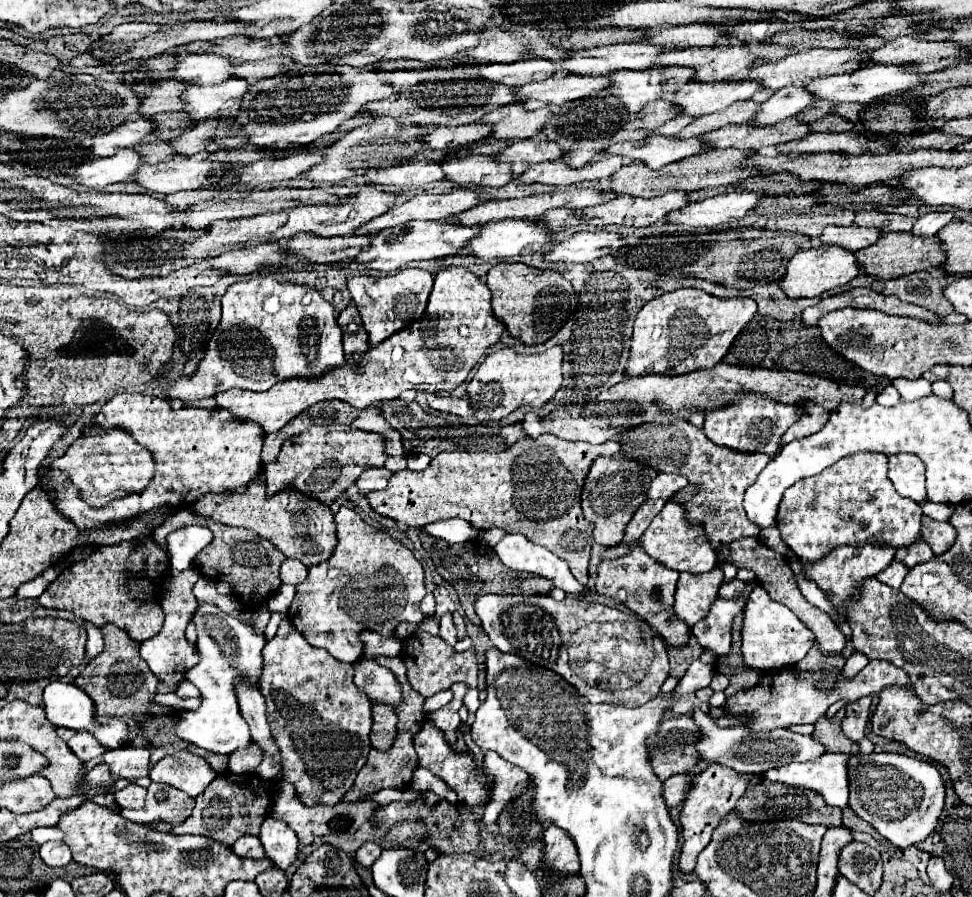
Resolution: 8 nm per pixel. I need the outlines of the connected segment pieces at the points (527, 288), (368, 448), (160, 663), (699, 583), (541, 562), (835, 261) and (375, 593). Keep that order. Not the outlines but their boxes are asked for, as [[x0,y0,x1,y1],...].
[[487,263,577,345],[265,427,387,505],[141,569,199,687],[675,567,723,625],[493,535,583,595],[779,247,859,299],[289,507,425,663]]

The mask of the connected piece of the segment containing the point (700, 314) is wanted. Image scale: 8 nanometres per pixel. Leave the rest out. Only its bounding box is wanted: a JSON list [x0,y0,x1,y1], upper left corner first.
[625,289,757,375]

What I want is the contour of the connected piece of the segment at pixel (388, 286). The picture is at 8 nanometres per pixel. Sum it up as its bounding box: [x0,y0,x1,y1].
[347,269,433,345]

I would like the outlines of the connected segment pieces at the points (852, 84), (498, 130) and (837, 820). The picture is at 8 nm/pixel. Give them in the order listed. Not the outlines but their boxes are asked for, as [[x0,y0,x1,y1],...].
[[805,65,921,103],[477,105,549,141],[737,775,843,827]]

